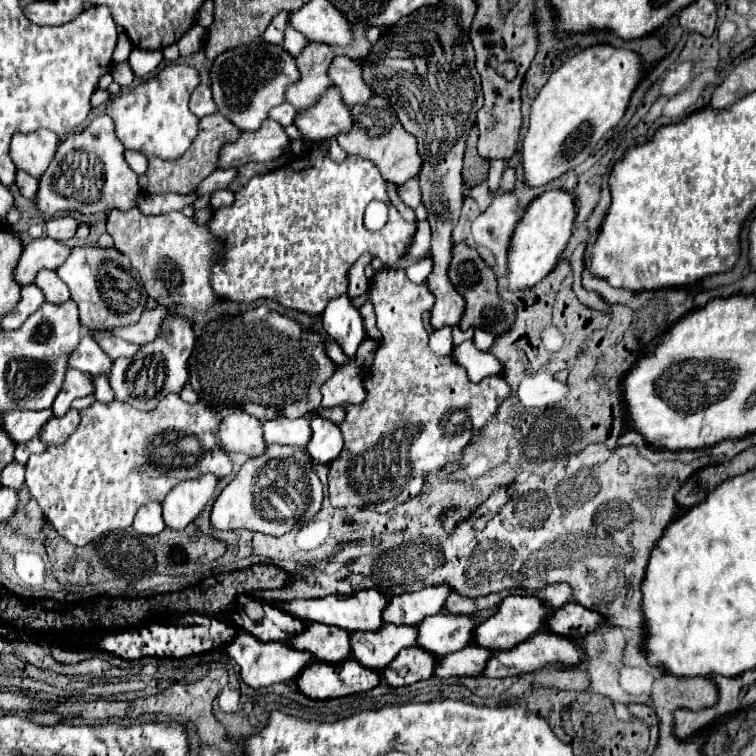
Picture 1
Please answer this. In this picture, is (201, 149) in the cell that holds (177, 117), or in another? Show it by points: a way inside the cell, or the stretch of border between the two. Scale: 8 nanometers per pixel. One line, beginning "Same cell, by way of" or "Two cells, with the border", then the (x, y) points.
Two cells, with the border (147, 157), (155, 156), (166, 160), (179, 159), (194, 143), (199, 132), (200, 118)

